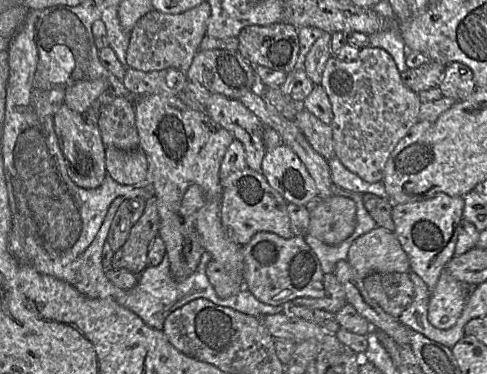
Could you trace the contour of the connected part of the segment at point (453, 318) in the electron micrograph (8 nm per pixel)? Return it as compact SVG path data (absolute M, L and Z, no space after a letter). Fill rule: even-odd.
M445 266L431 292L428 321L441 330L451 328L461 316L471 288L455 279Z

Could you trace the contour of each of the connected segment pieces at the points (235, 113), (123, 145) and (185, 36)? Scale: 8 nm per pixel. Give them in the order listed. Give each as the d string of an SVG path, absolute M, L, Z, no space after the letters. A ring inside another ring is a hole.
M212 93L206 103L208 116L226 129L245 149L247 167L262 171L266 154L263 141L264 125L239 99Z
M117 97L106 106L97 123L103 144L123 151L139 148L134 102L130 98Z
M206 1L179 14L149 11L136 22L130 32L129 45L126 50L126 68L142 72L174 68L186 74L206 34L209 16L210 5Z

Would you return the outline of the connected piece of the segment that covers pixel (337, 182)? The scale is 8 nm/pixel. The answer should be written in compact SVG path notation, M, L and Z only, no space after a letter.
M336 156L328 161L328 166L335 186L355 193L372 193L387 198L387 192L382 181L377 183L364 181L358 175L349 171Z

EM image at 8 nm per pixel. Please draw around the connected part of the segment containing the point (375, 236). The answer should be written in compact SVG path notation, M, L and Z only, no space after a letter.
M378 226L351 244L346 261L361 280L375 272L410 271L409 257L395 233Z

